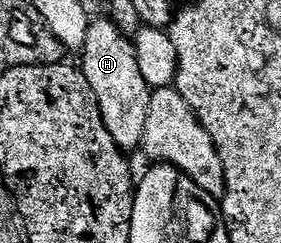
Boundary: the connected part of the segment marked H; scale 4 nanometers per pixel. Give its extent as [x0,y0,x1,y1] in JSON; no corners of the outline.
[81,16,153,151]

